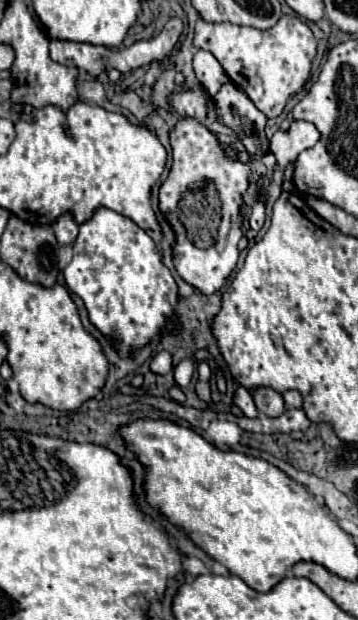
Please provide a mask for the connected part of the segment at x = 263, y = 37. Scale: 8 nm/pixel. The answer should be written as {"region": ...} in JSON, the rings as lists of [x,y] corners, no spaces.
{"region":[[[282,16],[278,24],[268,30],[236,26],[232,22],[206,24],[200,18],[196,23],[197,35],[204,39],[193,41],[194,45],[210,51],[220,60],[228,78],[254,102],[262,114],[266,114],[266,118],[276,118],[282,114],[290,96],[296,94],[308,80],[312,60],[316,56],[316,38],[312,30],[296,16]]]}

